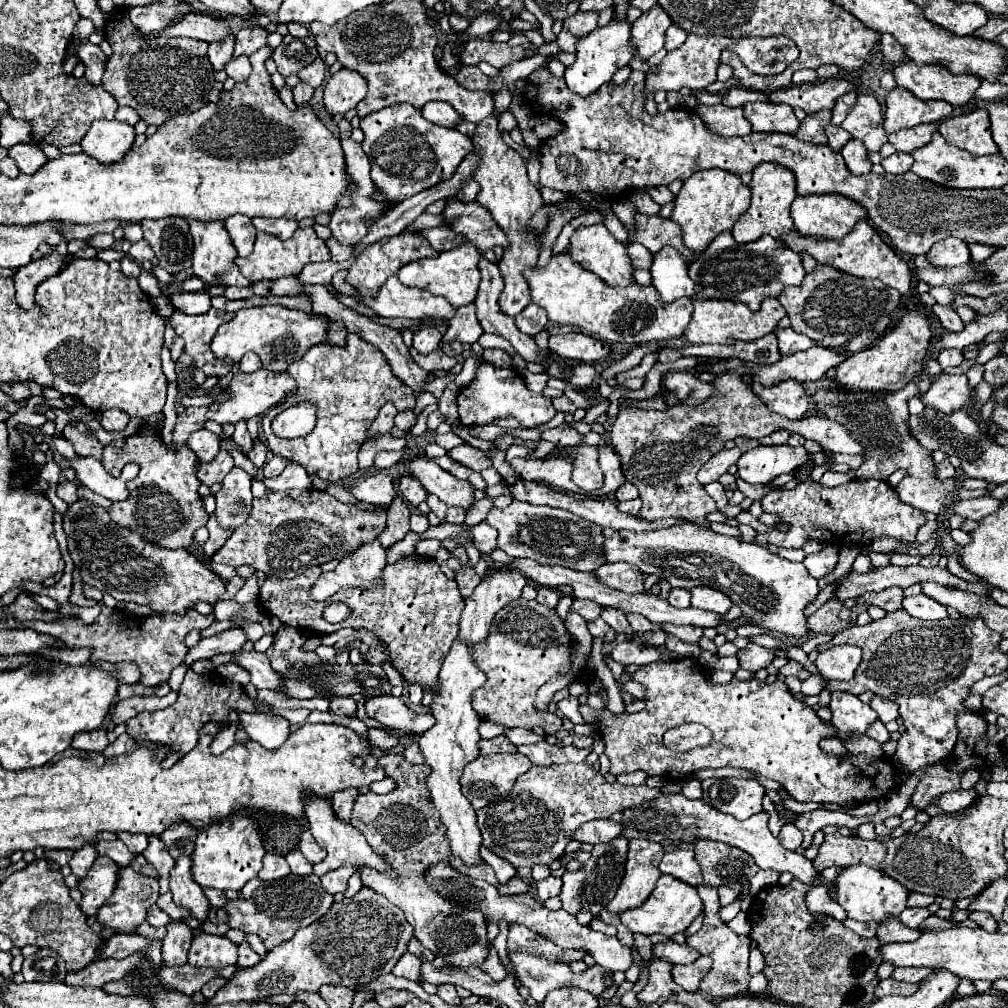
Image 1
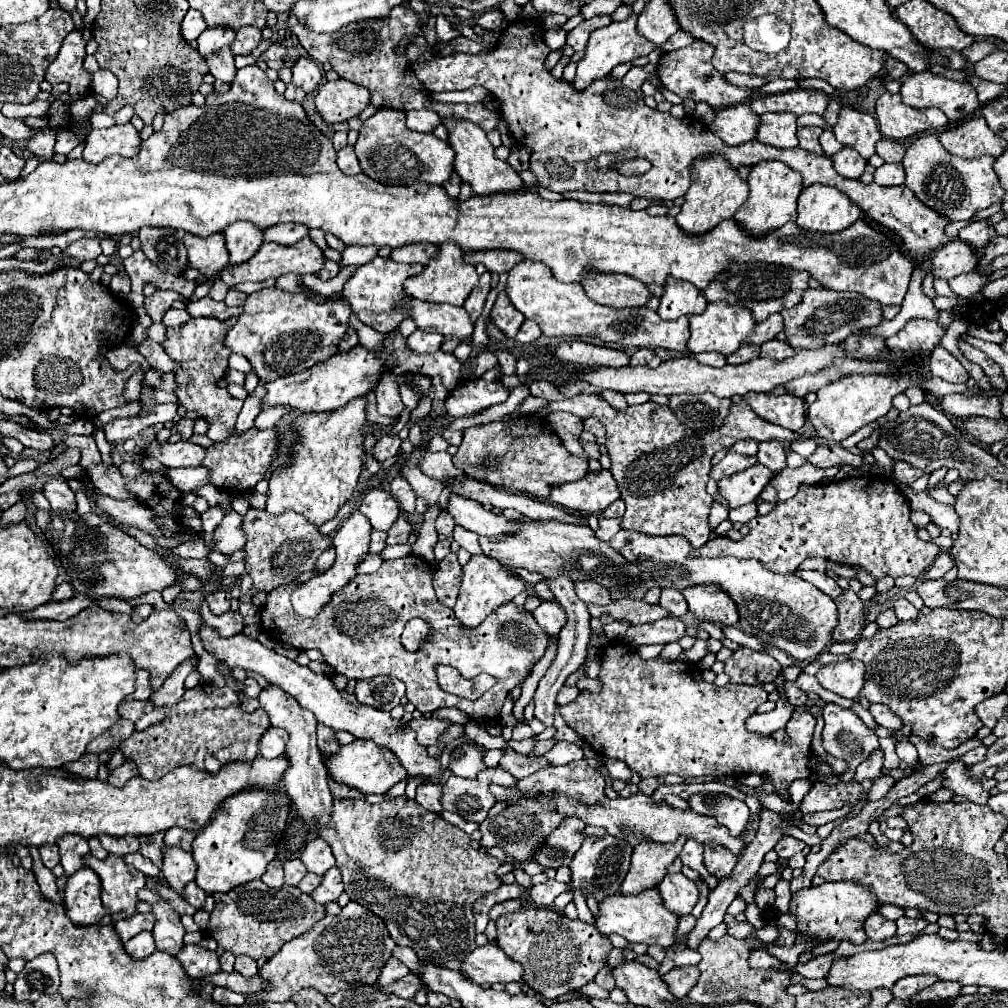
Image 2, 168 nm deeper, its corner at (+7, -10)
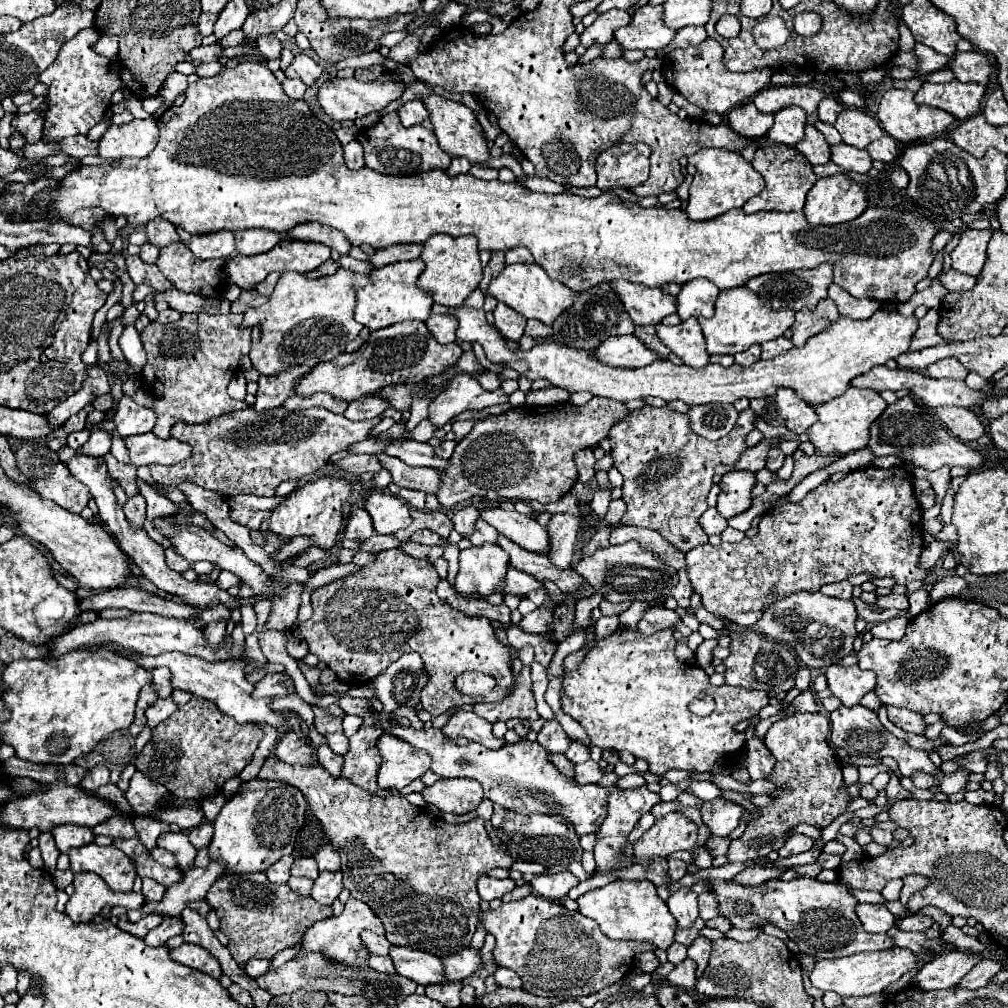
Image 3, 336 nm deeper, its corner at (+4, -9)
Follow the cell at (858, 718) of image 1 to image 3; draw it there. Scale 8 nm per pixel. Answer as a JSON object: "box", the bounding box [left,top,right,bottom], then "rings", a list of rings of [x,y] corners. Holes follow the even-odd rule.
{"box":[830,704,970,794],"rings":[[[858,704],[858,706],[850,706],[850,708],[846,708],[846,706],[836,708],[836,710],[830,714],[830,724],[832,724],[832,728],[830,728],[830,742],[832,742],[834,746],[838,746],[838,748],[844,748],[850,756],[870,756],[870,758],[892,756],[892,758],[898,762],[898,766],[902,768],[900,772],[902,772],[904,776],[910,776],[914,770],[926,772],[926,774],[930,774],[934,780],[940,782],[938,788],[940,788],[940,792],[944,792],[944,794],[962,792],[962,790],[966,788],[966,784],[970,782],[970,780],[968,780],[970,770],[958,768],[956,772],[950,772],[950,774],[942,772],[940,768],[934,766],[934,762],[930,760],[930,756],[928,756],[926,750],[916,750],[916,748],[908,746],[906,742],[898,740],[894,734],[890,734],[890,732],[880,724],[876,712],[872,712],[872,710],[868,710],[868,708],[860,706],[860,704]]]}

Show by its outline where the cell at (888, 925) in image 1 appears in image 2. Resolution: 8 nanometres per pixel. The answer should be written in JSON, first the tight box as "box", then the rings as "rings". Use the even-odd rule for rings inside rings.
{"box":[863,913,897,941],"rings":[[[873,913],[873,915],[869,915],[869,919],[865,919],[863,929],[871,941],[883,941],[883,939],[895,935],[897,925],[895,925],[895,921],[889,921],[883,915]]]}

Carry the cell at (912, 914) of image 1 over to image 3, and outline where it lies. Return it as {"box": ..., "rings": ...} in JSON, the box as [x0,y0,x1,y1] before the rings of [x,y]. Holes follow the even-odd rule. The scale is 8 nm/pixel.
{"box":[896,914,932,932],"rings":[[[912,914],[912,916],[906,916],[906,918],[900,918],[896,924],[898,924],[898,928],[900,930],[906,930],[906,932],[910,932],[910,930],[918,930],[918,932],[922,932],[922,930],[926,930],[926,928],[930,928],[932,926],[932,918],[928,918],[928,916],[922,916],[922,914]]]}

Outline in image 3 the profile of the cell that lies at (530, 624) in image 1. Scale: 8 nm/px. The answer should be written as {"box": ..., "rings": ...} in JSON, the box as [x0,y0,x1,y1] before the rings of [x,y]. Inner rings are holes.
{"box":[296,548,512,716],"rings":[[[398,548],[384,550],[376,562],[358,574],[316,588],[311,595],[312,616],[296,632],[302,634],[310,652],[326,662],[348,686],[358,686],[376,678],[386,666],[406,652],[418,652],[424,660],[428,684],[422,690],[422,708],[439,716],[453,706],[504,700],[512,686],[512,646],[496,638],[496,630],[484,616],[464,616],[450,608],[436,594],[440,578],[428,560],[406,556]],[[476,670],[496,678],[496,686],[486,698],[474,698],[454,688],[454,676]]]}

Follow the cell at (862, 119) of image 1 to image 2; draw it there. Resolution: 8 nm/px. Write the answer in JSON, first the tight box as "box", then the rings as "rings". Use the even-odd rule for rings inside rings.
{"box":[833,107,883,159],"rings":[[[841,107],[833,133],[841,145],[853,147],[863,159],[869,159],[875,153],[875,143],[883,137],[875,117],[851,107]]]}

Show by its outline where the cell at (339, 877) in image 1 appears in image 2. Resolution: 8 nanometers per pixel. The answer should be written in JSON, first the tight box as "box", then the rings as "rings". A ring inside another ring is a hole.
{"box":[311,867,343,903],"rings":[[[331,867],[323,879],[321,879],[321,885],[311,893],[313,901],[315,903],[329,903],[329,901],[337,901],[337,897],[343,893],[343,883],[341,883],[341,873],[337,867]]]}

